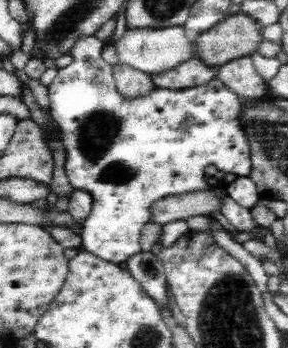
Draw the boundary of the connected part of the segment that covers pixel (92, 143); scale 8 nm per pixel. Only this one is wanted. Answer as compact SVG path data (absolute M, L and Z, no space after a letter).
M84 35L75 38L69 54L73 62L58 70L52 83L48 85L51 103L51 116L59 124L63 133L67 152L65 170L71 186L85 189L93 198L92 209L86 217L81 238L86 251L93 253L103 261L115 264L127 261L142 253L141 230L149 223L148 207L158 199L181 193L201 193L214 191L220 201L220 212L239 232L251 231L257 234L257 241L264 241L269 227L255 224L249 208L241 207L226 190L205 181L205 168L215 165L225 174L233 173L238 177L250 177L252 171L249 135L244 124L244 110L254 107L255 100L240 98L220 79L211 79L205 85L191 89L161 89L155 87L149 95L125 100L120 96L114 82L112 65L101 56L104 41L97 36Z

